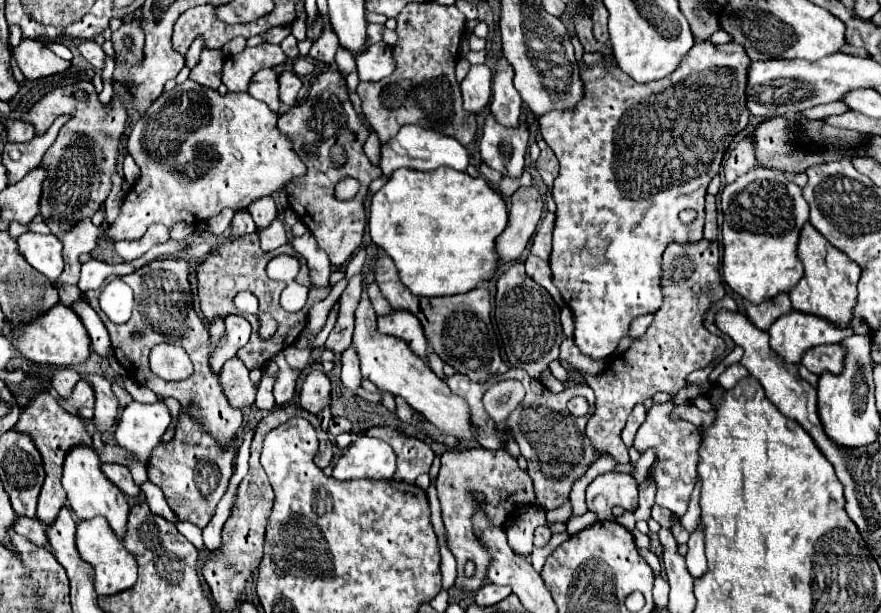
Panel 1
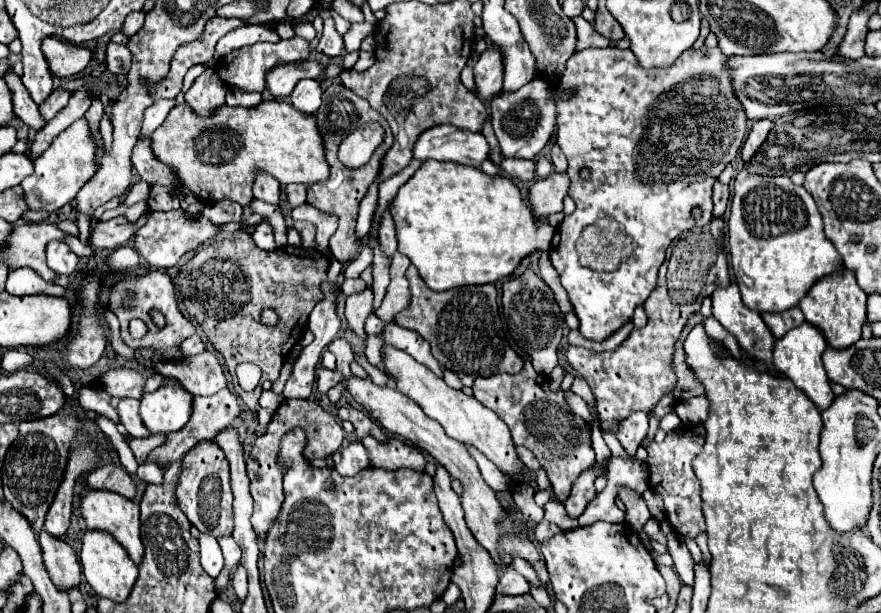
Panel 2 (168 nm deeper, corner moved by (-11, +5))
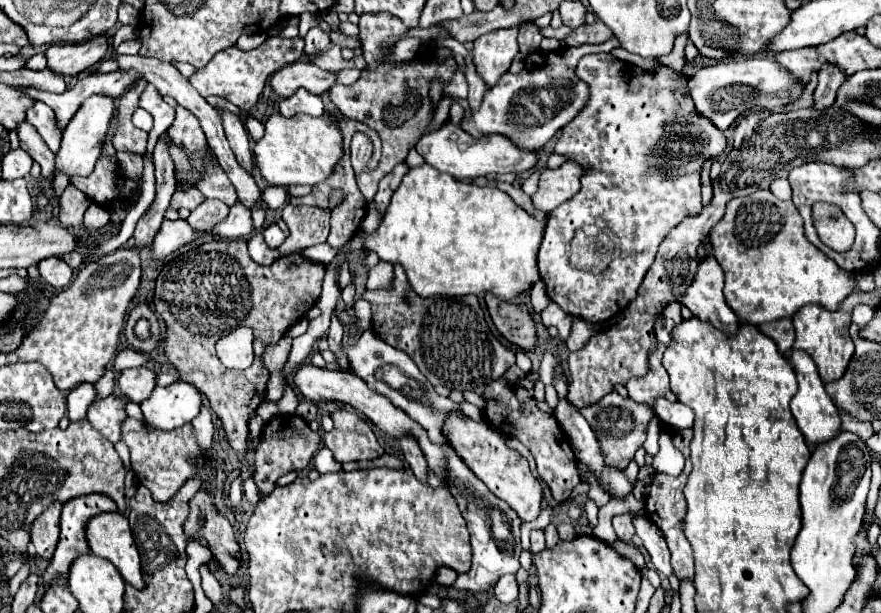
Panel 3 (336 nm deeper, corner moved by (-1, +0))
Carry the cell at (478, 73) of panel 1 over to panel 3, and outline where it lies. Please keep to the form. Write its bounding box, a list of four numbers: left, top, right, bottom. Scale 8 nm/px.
[474,27,518,89]

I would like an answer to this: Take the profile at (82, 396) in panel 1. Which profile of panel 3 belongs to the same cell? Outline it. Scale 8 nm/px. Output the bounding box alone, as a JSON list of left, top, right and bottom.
[116,367,156,403]

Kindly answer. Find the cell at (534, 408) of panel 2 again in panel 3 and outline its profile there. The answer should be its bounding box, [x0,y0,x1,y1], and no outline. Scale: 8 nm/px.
[482,377,580,503]

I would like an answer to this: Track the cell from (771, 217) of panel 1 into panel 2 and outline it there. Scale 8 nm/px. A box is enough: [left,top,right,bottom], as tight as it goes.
[728,170,844,314]

